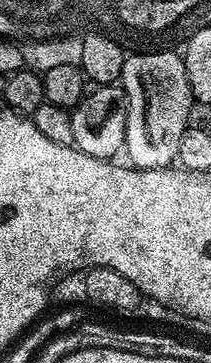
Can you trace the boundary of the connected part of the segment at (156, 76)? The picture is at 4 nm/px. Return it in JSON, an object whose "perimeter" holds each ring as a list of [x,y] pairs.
{"perimeter":[[[149,49],[146,55],[130,54],[120,82],[129,96],[124,154],[134,167],[159,169],[174,166],[179,140],[190,126],[189,114],[195,108],[191,85],[187,81],[185,60],[173,49]]]}

